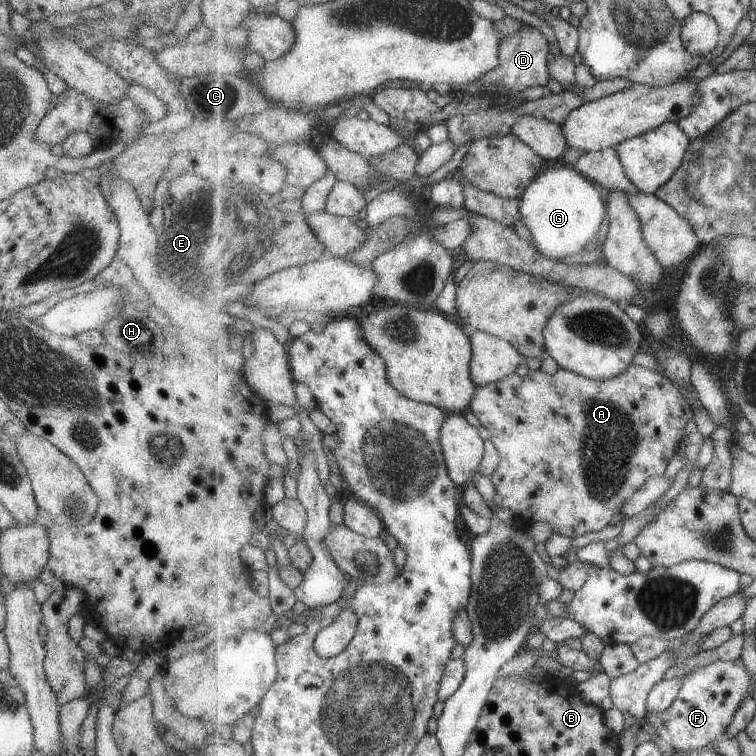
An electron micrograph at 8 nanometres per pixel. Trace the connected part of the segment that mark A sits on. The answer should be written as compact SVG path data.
M631 364L623 373L611 379L589 379L576 374L574 371L560 369L556 374L549 375L540 369L529 371L526 376L510 375L501 381L482 385L476 390L476 397L469 406L471 411L479 420L481 425L489 431L490 440L495 444L502 457L501 465L493 474L492 482L498 491L493 510L508 508L517 516L521 522L529 525L534 521L547 522L552 526L555 533L565 537L575 538L585 532L596 532L603 530L611 524L611 520L619 513L623 513L623 506L642 488L647 480L652 477L663 477L667 464L671 462L673 455L677 454L678 447L686 435L687 426L693 420L693 408L683 396L683 392L675 384L671 383L662 373L649 368L641 368Z

